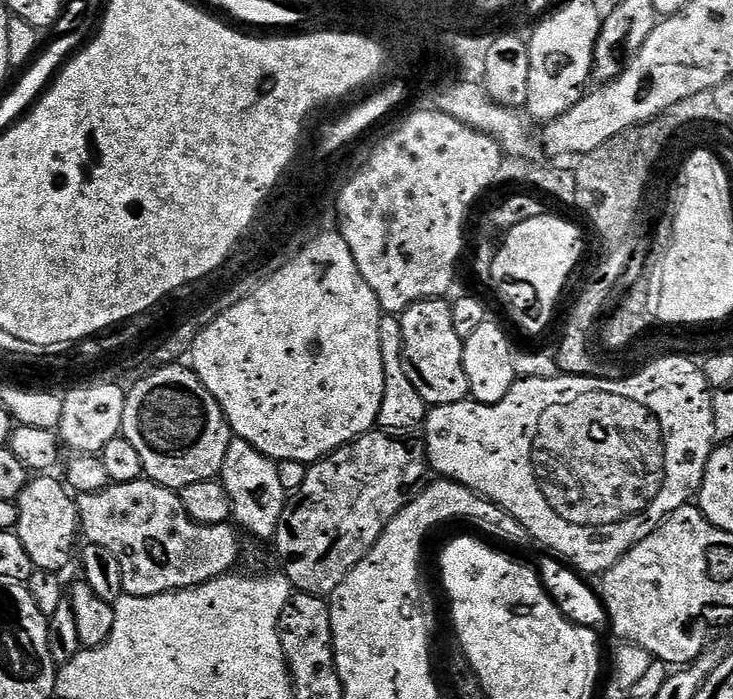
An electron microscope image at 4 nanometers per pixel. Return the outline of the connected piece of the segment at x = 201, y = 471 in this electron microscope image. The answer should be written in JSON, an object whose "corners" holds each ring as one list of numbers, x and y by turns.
{"corners":[[188,366,157,367,149,371,144,380,127,389,122,434,138,449,144,476,173,490,194,486,194,482,217,479,222,470,222,462,226,462,226,450,234,438,222,406]]}

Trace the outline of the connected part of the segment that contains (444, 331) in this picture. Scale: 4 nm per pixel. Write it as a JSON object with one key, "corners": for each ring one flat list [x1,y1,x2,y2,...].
{"corners":[[447,299,423,300,410,306,400,316,404,339,406,378,422,394,429,406,453,404,469,399,468,379,464,369,464,340,454,330,452,304]]}

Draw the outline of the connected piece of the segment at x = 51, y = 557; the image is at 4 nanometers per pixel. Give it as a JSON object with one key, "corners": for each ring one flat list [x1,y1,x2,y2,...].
{"corners":[[52,474,37,475,24,487,19,500,15,501,18,518,14,531,22,546,26,546,26,554,30,554,33,569,60,574,72,560,76,536,78,540,82,529,73,493,61,481,60,485,54,477]]}

